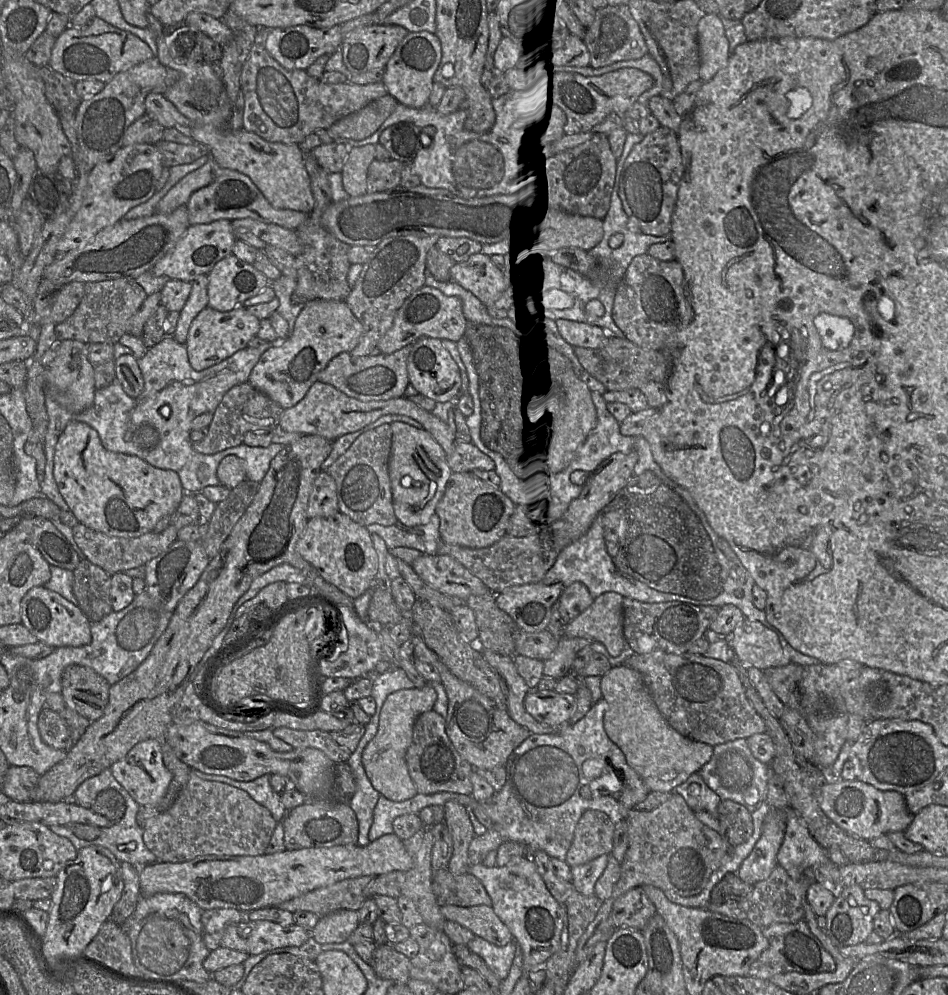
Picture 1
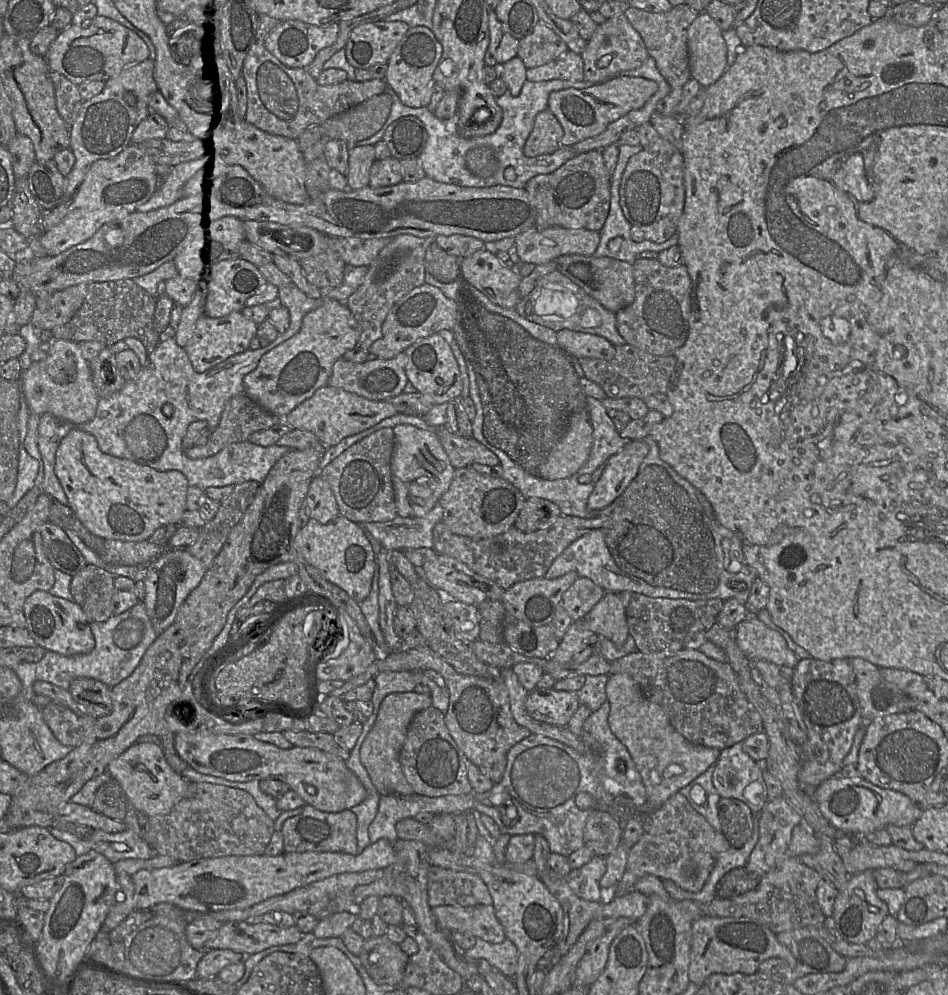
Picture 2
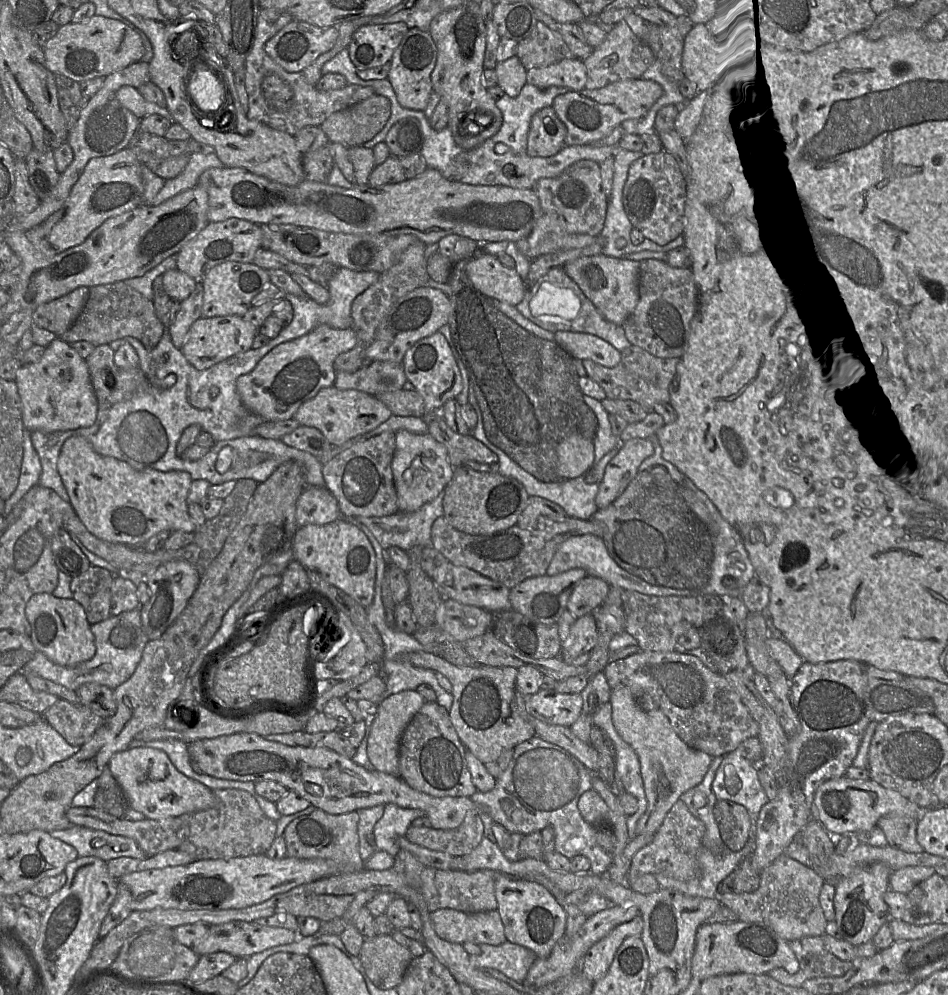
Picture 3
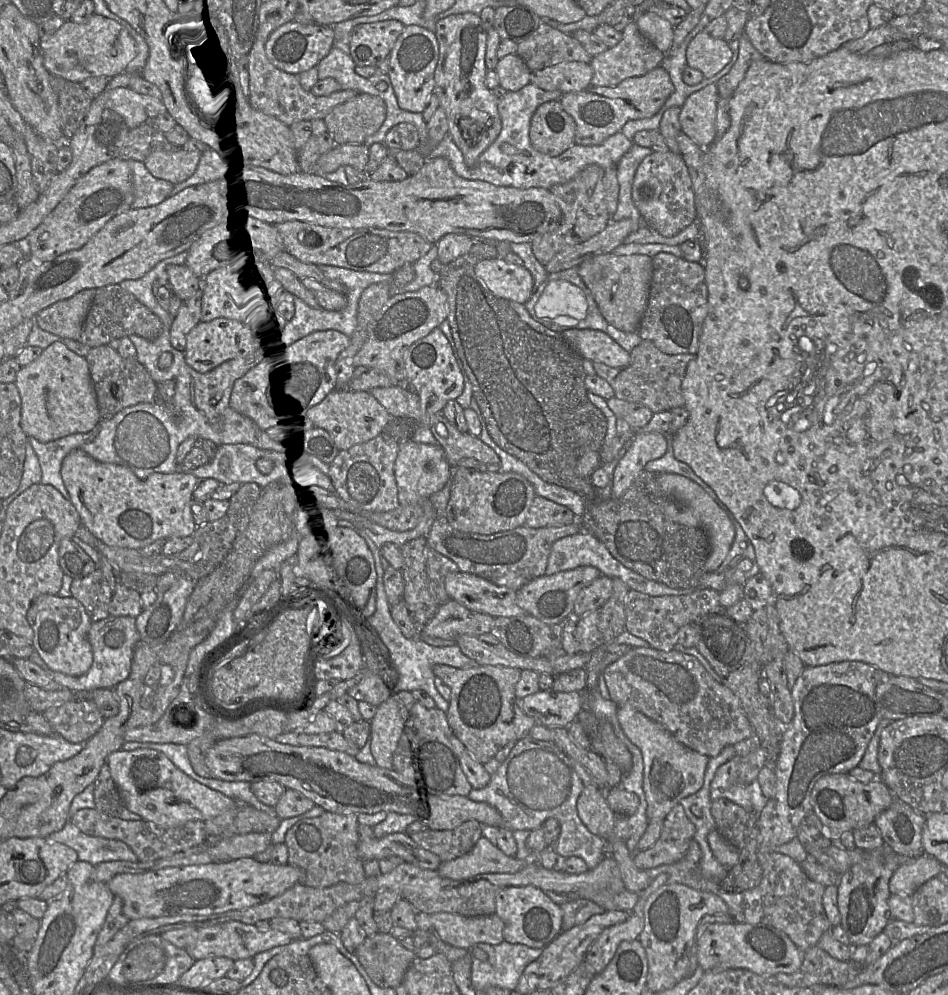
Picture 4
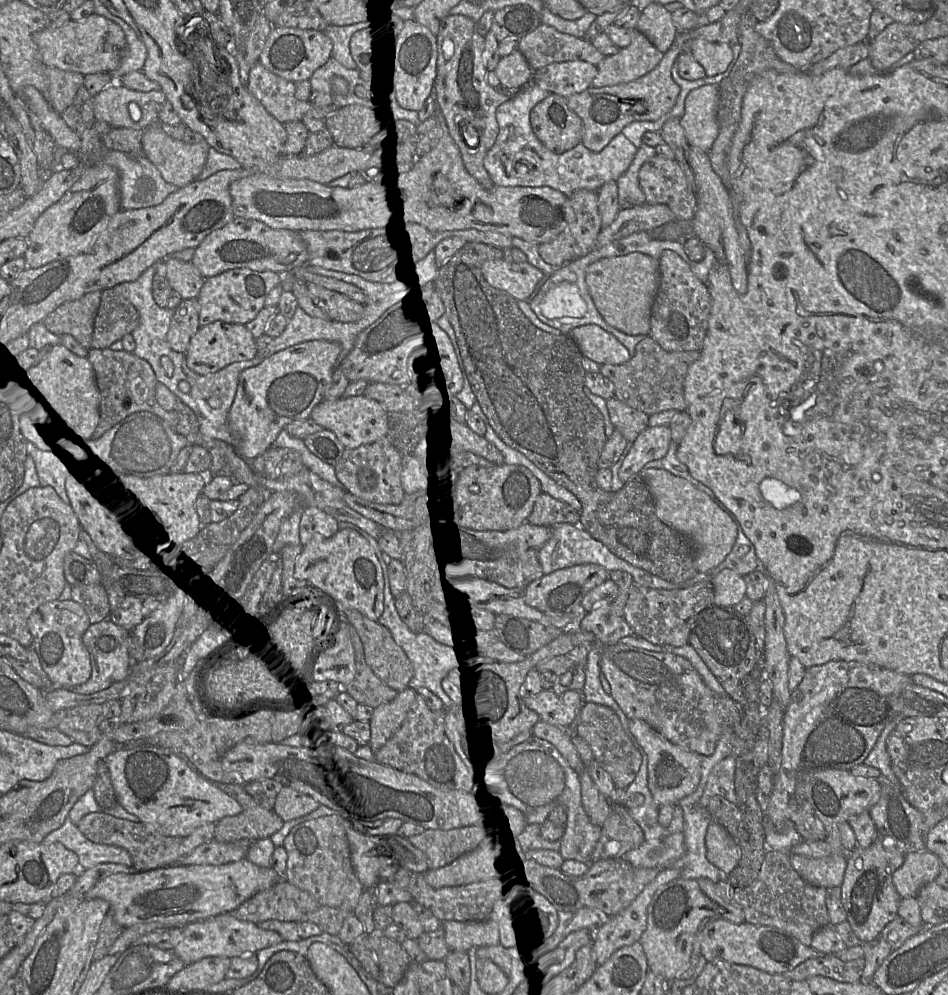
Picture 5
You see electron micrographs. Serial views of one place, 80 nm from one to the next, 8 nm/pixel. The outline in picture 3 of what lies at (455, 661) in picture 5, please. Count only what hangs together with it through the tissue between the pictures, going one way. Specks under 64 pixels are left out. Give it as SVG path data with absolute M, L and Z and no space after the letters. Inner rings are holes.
M349 518L348 521L351 524L354 524L360 531L364 533L368 541L370 542L376 558L376 582L375 582L375 592L374 598L371 605L366 609L367 617L370 623L376 628L378 631L381 640L383 642L384 647L384 655L381 664L381 675L384 678L386 689L382 695L382 700L389 697L390 695L405 691L405 690L416 690L419 685L424 685L429 689L432 689L436 694L436 703L442 707L444 707L447 711L450 710L453 702L453 696L451 693L446 692L443 688L438 686L438 680L435 675L435 672L418 668L411 665L404 657L413 652L424 651L424 646L421 645L418 641L416 641L412 636L407 636L403 633L400 633L395 629L395 627L389 627L385 620L385 610L382 602L381 590L382 583L385 577L385 564L383 560L383 549L373 537L373 535L369 532L369 530L363 526L361 523L356 521L355 518Z

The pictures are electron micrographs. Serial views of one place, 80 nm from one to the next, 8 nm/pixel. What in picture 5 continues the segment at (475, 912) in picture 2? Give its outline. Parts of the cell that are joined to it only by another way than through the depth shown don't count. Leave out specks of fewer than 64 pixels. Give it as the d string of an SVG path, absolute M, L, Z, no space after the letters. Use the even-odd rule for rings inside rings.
M493 919L485 921L442 921L445 940L450 950L468 951L476 946L494 946L500 943L499 927Z

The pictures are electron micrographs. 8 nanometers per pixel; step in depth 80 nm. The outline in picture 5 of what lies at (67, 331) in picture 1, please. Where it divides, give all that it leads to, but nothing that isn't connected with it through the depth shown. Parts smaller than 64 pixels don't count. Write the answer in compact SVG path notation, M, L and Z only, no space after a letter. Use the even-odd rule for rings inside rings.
M114 288L101 291L101 301L94 320L91 348L108 348L138 326L139 312Z

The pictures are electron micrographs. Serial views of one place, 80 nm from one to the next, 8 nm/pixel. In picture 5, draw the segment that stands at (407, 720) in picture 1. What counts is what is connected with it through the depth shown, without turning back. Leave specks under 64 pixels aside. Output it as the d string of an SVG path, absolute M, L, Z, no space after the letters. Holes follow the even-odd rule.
M407 688L398 692L390 702L374 708L370 725L370 742L375 754L401 727L407 713L417 697L416 690Z

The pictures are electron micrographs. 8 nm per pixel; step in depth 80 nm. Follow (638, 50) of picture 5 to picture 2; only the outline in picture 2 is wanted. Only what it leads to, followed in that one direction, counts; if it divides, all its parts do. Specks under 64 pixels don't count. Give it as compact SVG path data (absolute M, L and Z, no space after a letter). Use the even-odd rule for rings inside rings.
M623 13L597 26L594 34L587 41L581 57L584 63L583 81L600 84L614 74L639 68L648 59L649 54L641 36Z

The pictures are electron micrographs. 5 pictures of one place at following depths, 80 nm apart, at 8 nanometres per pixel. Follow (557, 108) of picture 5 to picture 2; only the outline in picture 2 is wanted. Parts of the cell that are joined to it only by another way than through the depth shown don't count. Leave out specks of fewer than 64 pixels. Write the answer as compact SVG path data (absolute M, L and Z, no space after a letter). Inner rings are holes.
M548 109L543 110L535 117L534 128L525 143L523 153L527 157L553 154L562 147L560 141L563 135L563 127L555 115Z

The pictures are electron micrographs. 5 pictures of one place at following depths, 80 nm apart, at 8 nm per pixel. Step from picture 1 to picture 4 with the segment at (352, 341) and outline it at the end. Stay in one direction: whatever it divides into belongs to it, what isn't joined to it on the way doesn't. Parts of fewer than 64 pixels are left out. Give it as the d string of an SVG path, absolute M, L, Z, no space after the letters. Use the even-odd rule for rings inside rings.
M324 330L279 347L235 381L230 407L252 419L263 431L270 431L284 421L303 418L308 408L335 390L335 362L349 345L350 337L347 335L336 330Z

